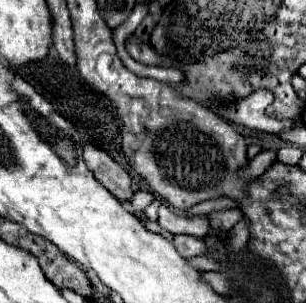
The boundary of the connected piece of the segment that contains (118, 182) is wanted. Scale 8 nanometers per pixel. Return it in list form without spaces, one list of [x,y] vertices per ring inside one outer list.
[[[87,143],[83,147],[83,159],[93,175],[109,189],[117,199],[131,199],[131,177],[125,167],[121,167],[105,149]]]

